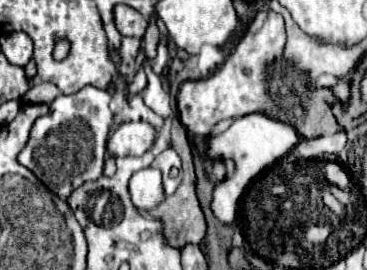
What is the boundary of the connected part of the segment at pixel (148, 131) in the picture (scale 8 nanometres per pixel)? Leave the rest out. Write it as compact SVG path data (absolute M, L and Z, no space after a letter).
M143 120L139 122L125 122L109 136L107 148L111 156L141 156L145 154L155 142L155 128Z

